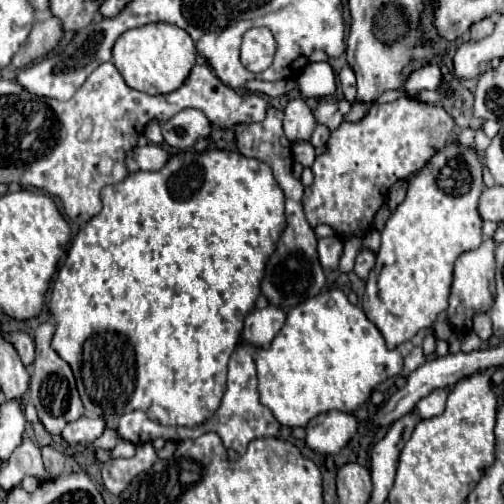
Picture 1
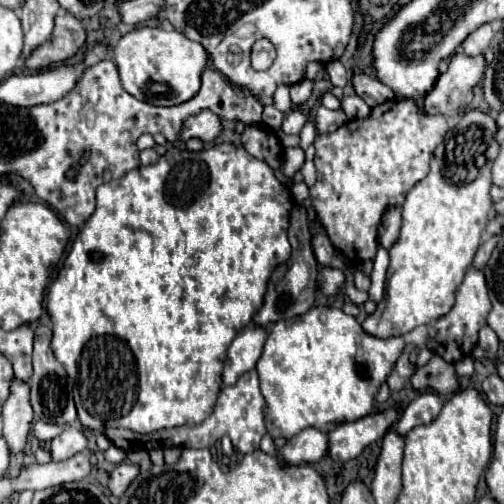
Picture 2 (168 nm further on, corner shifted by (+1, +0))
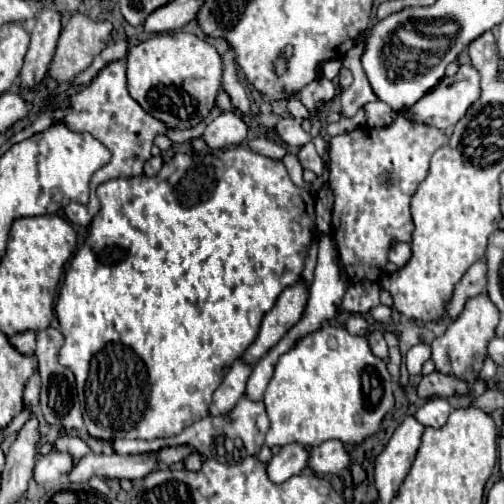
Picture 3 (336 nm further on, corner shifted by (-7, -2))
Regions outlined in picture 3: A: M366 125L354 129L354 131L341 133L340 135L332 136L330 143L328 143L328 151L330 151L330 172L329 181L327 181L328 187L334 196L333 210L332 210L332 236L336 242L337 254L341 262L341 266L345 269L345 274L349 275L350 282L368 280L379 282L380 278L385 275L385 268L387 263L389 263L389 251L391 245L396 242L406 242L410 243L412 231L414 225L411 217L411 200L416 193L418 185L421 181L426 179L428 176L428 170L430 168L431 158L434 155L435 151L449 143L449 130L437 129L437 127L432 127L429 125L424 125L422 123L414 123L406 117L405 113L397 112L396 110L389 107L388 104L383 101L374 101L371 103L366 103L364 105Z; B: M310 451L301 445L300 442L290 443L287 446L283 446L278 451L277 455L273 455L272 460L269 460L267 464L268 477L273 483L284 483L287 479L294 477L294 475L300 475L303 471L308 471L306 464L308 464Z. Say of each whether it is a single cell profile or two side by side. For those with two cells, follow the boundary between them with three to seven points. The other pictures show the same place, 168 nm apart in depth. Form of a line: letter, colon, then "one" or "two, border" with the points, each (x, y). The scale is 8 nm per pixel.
A: two, border (397, 112), (385, 126), (374, 127), (366, 125)
B: one

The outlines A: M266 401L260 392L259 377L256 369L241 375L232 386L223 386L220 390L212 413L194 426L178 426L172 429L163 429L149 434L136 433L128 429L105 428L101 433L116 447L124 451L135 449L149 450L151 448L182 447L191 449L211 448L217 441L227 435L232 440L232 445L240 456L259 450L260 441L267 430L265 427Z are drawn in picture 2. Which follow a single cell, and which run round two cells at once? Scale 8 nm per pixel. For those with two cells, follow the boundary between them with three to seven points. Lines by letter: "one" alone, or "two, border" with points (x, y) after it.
A: one

